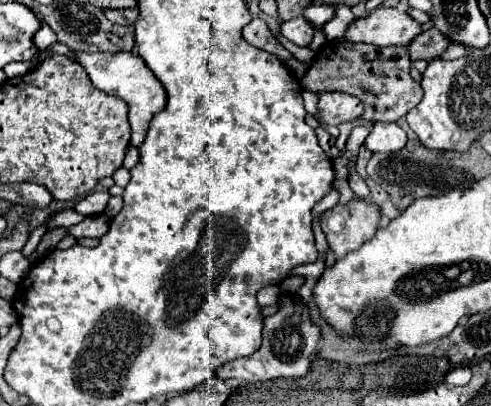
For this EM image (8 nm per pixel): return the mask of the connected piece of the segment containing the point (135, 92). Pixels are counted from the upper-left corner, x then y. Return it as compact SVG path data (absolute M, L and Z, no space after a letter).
M74 51L74 59L86 69L90 81L108 95L120 97L128 105L128 121L132 127L132 145L140 147L146 139L150 121L156 113L160 113L166 105L166 91L162 83L152 75L152 71L142 63L142 59L134 53L84 53Z

